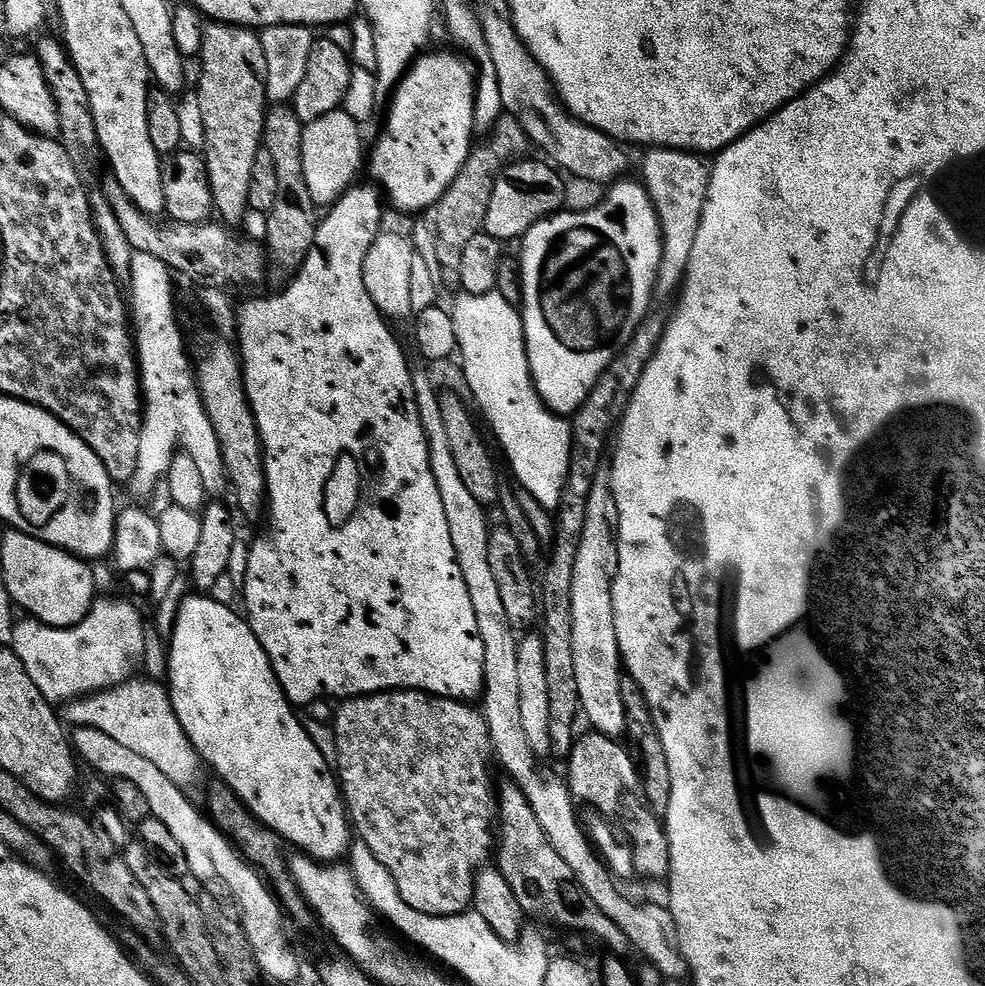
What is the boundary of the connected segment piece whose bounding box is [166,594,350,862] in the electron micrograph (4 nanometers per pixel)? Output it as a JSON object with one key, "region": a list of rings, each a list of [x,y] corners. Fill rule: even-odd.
{"region":[[[188,594],[180,603],[177,611],[176,624],[172,628],[170,639],[167,641],[167,673],[166,684],[168,696],[174,706],[174,714],[178,714],[178,722],[182,722],[182,730],[188,735],[188,741],[196,748],[201,761],[208,764],[217,772],[219,779],[232,791],[236,797],[244,803],[245,808],[252,813],[265,827],[270,827],[280,837],[281,841],[293,844],[301,848],[301,853],[307,854],[311,859],[321,862],[336,862],[341,859],[340,855],[348,848],[348,832],[350,836],[350,821],[346,811],[343,795],[340,791],[338,777],[333,765],[322,758],[322,750],[314,746],[310,738],[305,721],[296,717],[297,709],[288,701],[274,670],[270,666],[270,658],[266,650],[262,650],[262,642],[254,634],[254,630],[248,625],[247,619],[235,607],[220,604],[208,594]]]}

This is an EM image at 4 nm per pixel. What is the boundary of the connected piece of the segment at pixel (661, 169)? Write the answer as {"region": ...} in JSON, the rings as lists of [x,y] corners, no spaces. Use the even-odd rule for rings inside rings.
{"region":[[[652,146],[644,156],[642,183],[652,200],[662,238],[662,258],[656,275],[655,295],[668,296],[677,291],[690,266],[690,250],[694,250],[694,238],[698,238],[698,226],[702,222],[702,210],[706,206],[706,194],[710,186],[712,170],[703,155],[686,152],[682,148]]]}

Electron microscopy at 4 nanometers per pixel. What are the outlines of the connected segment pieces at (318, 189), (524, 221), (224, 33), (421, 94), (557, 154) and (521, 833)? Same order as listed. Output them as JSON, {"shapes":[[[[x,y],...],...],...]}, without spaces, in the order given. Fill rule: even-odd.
{"shapes":[[[[337,110],[318,118],[313,124],[307,125],[302,138],[302,170],[306,170],[306,186],[310,186],[310,194],[318,206],[331,206],[357,181],[356,175],[360,167],[366,164],[366,148],[360,141],[361,125],[350,118],[347,110]]],[[[543,159],[518,160],[509,163],[496,177],[484,219],[483,231],[501,242],[519,241],[538,221],[547,220],[564,208],[565,177]]],[[[212,22],[205,27],[204,41],[198,57],[200,63],[200,124],[204,127],[202,155],[208,168],[215,215],[223,223],[236,226],[249,212],[250,174],[254,174],[254,158],[264,139],[264,113],[268,91],[264,85],[266,54],[262,54],[260,32],[242,24]]],[[[430,52],[419,55],[408,68],[391,95],[386,120],[386,135],[371,149],[368,168],[386,190],[391,202],[400,210],[418,212],[431,209],[465,165],[474,147],[474,110],[478,106],[475,67],[472,62],[452,52]]],[[[481,11],[480,21],[486,34],[486,46],[490,46],[490,55],[494,57],[494,66],[498,69],[498,82],[494,88],[500,91],[499,103],[503,111],[518,121],[529,141],[537,144],[545,152],[543,155],[569,177],[590,178],[590,182],[605,186],[619,181],[628,168],[628,156],[620,149],[623,148],[621,141],[583,124],[564,107],[548,71],[532,57],[511,19],[501,12]]],[[[505,779],[503,783],[501,788],[499,785],[498,795],[494,800],[494,812],[498,817],[498,827],[494,832],[494,864],[500,869],[502,878],[506,878],[510,890],[514,890],[514,898],[518,898],[518,906],[522,906],[525,917],[532,919],[533,916],[544,924],[557,924],[560,928],[573,928],[576,932],[589,932],[602,947],[608,948],[604,950],[611,955],[627,957],[630,945],[626,934],[622,934],[622,930],[618,930],[618,925],[611,918],[606,918],[606,914],[602,914],[598,906],[590,902],[590,896],[578,887],[574,870],[570,870],[570,866],[562,862],[558,850],[550,846],[550,838],[546,838],[538,818],[534,818],[534,810],[530,810],[530,802],[526,802],[526,794],[522,794],[522,790],[513,780]]]]}

